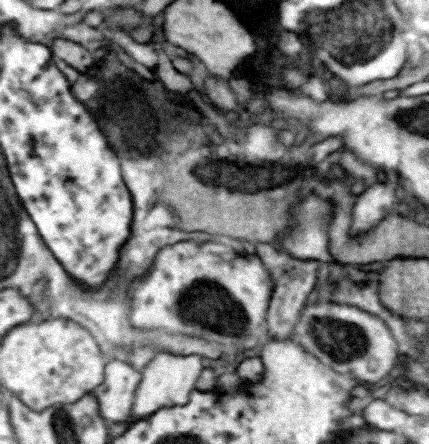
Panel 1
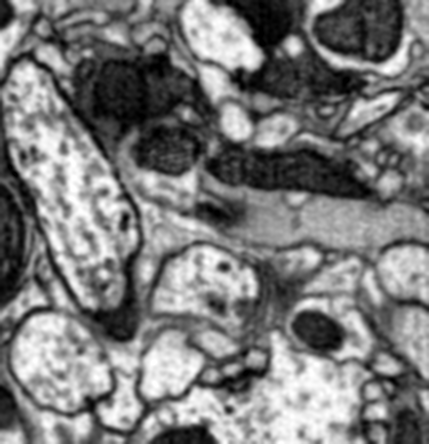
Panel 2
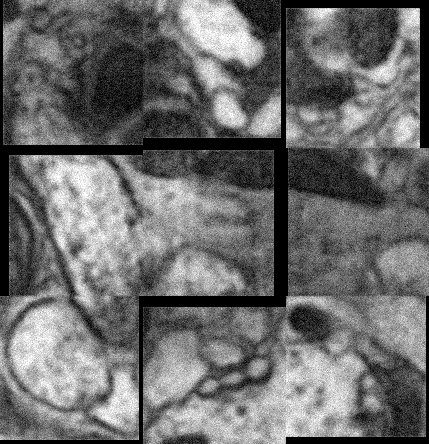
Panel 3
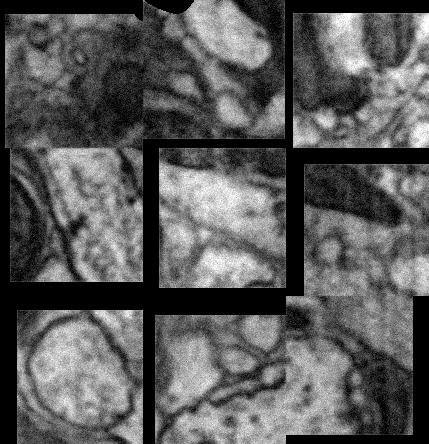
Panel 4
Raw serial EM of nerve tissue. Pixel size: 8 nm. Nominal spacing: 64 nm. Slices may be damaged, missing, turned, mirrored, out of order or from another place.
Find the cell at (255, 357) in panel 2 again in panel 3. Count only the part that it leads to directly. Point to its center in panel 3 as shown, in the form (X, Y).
(258, 367)

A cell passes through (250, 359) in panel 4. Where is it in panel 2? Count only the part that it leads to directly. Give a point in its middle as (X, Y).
(219, 346)

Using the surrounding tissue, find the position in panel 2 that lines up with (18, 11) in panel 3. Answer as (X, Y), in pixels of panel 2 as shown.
(15, 15)

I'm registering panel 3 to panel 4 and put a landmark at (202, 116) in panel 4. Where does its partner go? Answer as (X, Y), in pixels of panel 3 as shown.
(198, 115)

